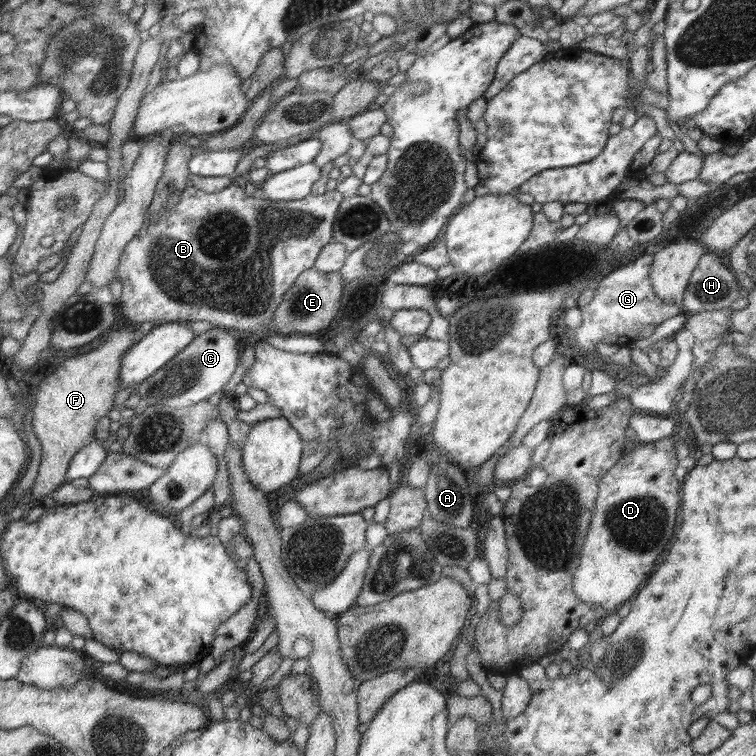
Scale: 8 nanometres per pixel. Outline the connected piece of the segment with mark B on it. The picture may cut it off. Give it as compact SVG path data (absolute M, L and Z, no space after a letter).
M234 183L227 186L227 188L210 194L205 194L205 192L195 187L185 187L185 189L181 191L179 201L175 203L175 206L165 209L165 213L159 215L157 221L151 221L151 219L145 216L145 221L143 221L141 229L127 242L125 247L123 247L123 251L121 251L121 255L119 255L115 276L117 276L117 280L122 284L122 291L115 303L121 317L127 320L127 324L129 325L149 321L153 323L207 321L211 323L213 327L221 327L226 330L235 329L241 332L254 332L256 330L262 332L261 327L265 327L263 332L271 334L271 336L275 338L273 335L275 330L270 326L270 319L275 307L279 305L279 301L281 301L285 289L291 286L291 283L295 281L297 275L301 274L303 270L307 270L314 265L321 248L332 240L332 222L335 212L337 208L339 208L339 204L343 198L343 194L339 193L334 187L327 188L321 195L307 193L307 196L299 200L275 201L246 196L243 188L239 188L239 186Z

